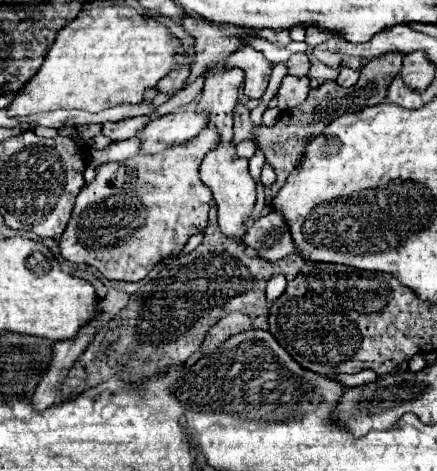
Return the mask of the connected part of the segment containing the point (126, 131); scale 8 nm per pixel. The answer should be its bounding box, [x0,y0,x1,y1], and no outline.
[102,116,150,140]

